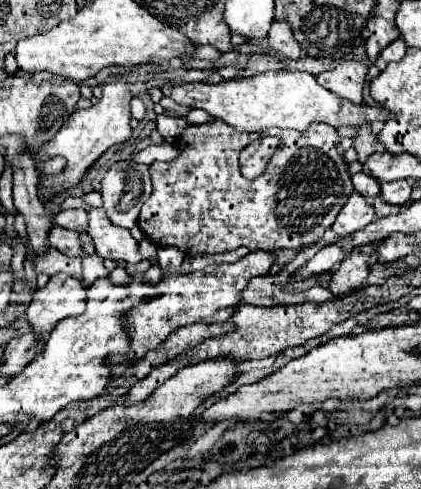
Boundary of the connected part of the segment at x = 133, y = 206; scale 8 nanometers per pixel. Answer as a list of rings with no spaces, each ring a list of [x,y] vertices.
[[[120,161],[112,165],[100,185],[104,211],[114,225],[132,229],[138,221],[140,207],[152,193],[148,165],[134,161]]]

